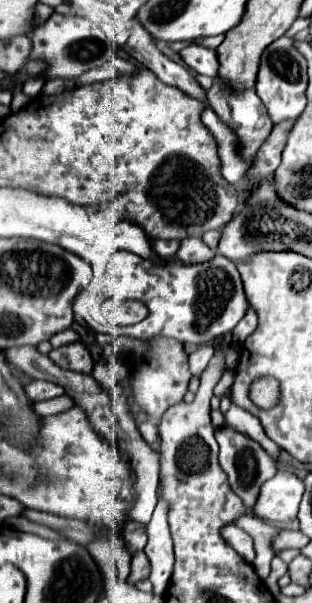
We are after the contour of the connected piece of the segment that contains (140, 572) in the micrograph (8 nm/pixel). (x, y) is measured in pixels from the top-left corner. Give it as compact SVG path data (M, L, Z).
M142 550L134 552L134 556L132 556L132 570L130 570L128 582L132 586L136 586L138 582L148 580L148 578L150 578L150 560L148 560L148 556Z

